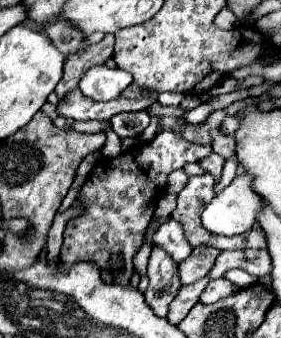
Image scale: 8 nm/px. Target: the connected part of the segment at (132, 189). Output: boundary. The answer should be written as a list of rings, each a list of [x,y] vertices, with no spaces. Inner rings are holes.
[[[161,130],[151,142],[137,144],[113,160],[99,160],[81,188],[87,212],[67,222],[61,248],[63,264],[95,260],[101,266],[103,280],[127,286],[133,274],[133,254],[139,250],[141,238],[157,208],[161,184],[167,184],[173,170],[181,170],[189,162],[201,162],[211,152],[211,146],[195,144],[169,130]]]

